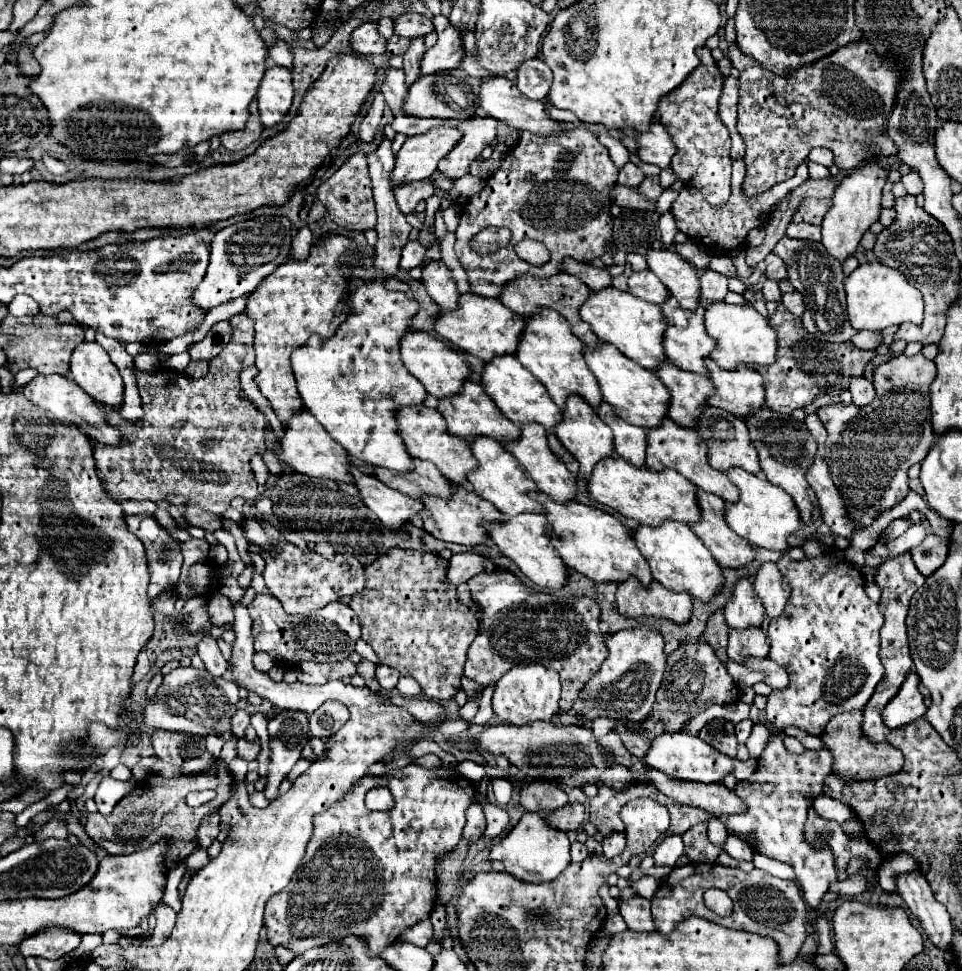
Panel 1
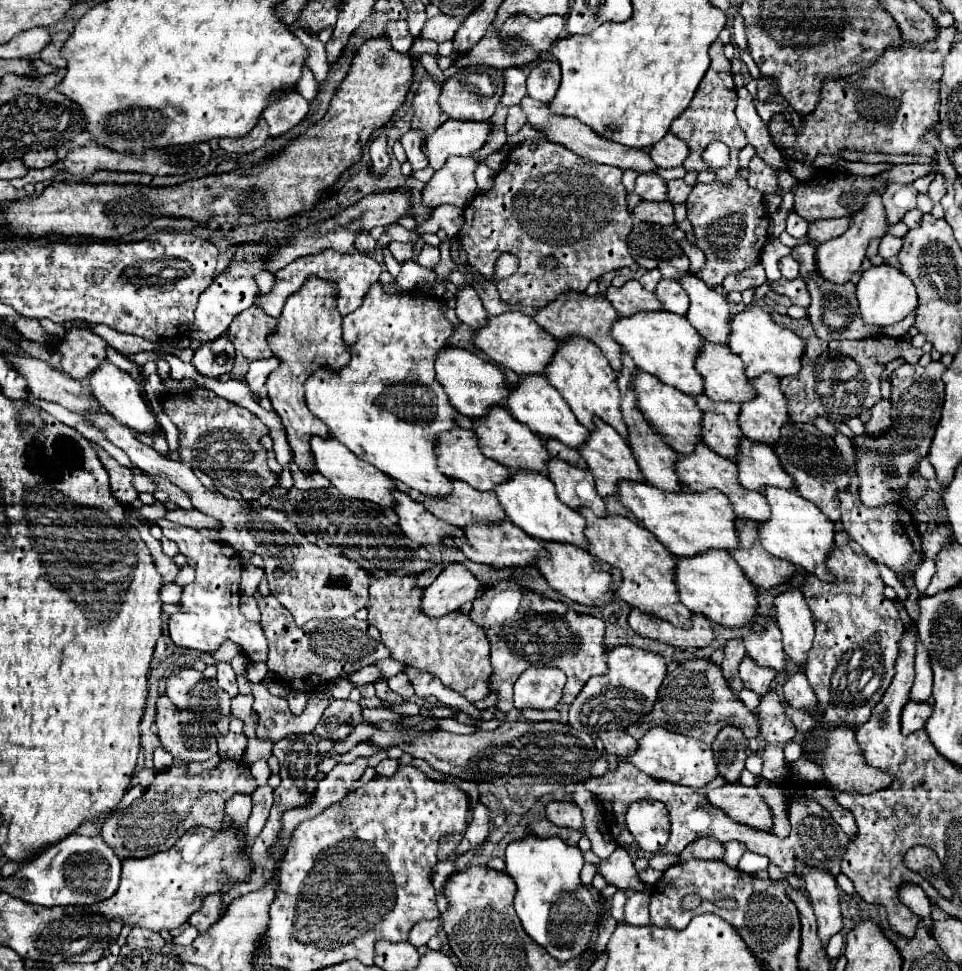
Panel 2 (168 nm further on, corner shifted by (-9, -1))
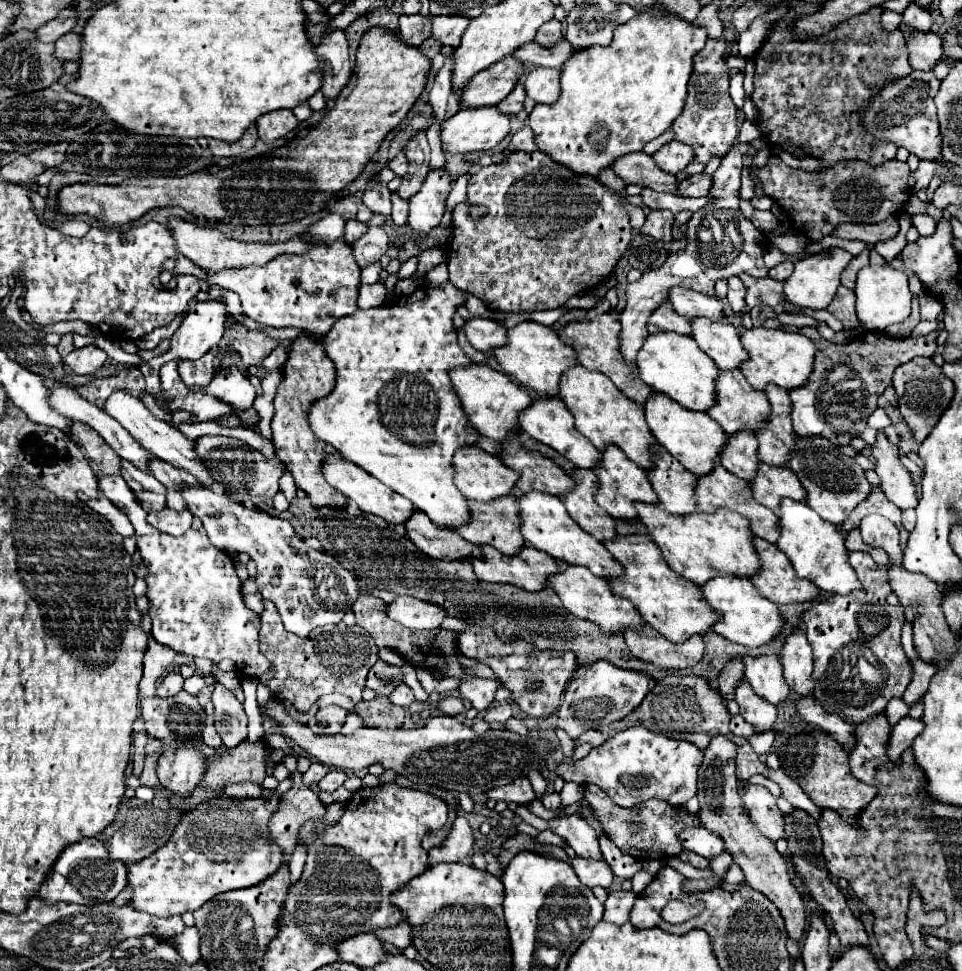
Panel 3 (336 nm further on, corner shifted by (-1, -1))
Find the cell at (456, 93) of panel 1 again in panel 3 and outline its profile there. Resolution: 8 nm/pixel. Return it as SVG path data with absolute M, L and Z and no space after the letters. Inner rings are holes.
M502 58L490 70L482 70L472 80L472 86L464 90L464 98L460 100L460 108L480 108L480 106L496 106L502 98L506 98L514 86L524 76L524 64L516 58Z

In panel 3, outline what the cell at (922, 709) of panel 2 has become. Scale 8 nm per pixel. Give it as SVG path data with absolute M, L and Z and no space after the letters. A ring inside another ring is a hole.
M910 716L902 718L896 726L892 726L890 730L890 738L888 738L888 744L886 744L886 752L888 752L888 758L894 762L894 764L900 764L900 758L902 758L902 752L908 750L914 742L914 738L924 730L924 722L922 720L914 720Z

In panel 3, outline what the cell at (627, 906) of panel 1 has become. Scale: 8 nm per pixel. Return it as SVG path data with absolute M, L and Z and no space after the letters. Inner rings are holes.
M610 890L608 898L604 902L604 920L612 924L624 924L630 920L630 910L632 902L636 900L634 892L624 892L624 890Z

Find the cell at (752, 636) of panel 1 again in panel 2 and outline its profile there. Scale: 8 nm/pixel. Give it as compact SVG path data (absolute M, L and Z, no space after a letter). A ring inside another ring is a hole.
M744 656L740 662L740 678L744 682L744 688L750 688L756 694L764 696L770 690L770 682L776 678L776 672L766 666L758 666L750 656Z

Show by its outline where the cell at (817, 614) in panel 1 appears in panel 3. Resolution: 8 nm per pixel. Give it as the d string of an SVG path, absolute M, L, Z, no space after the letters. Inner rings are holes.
M850 552L850 564L856 570L864 590L846 596L830 594L818 598L812 610L802 616L802 622L806 626L808 642L814 650L814 682L816 682L814 698L830 714L840 714L852 724L862 724L878 714L884 714L886 704L892 698L902 698L906 686L912 680L912 668L900 646L900 630L904 624L904 614L880 612L880 602L886 602L886 596L892 592L888 584L888 566L876 564L868 552Z

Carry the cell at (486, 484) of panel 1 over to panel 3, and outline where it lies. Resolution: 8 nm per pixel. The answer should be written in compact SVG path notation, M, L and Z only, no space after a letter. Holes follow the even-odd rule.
M532 492L532 494L522 496L518 500L518 504L522 508L522 514L520 514L522 516L522 534L524 534L524 540L528 546L532 546L540 552L546 552L566 564L586 566L592 574L596 574L600 578L620 578L620 574L624 574L622 564L612 558L612 554L606 550L606 546L602 542L598 542L596 538L592 538L592 534L584 532L570 518L570 514L560 498Z

